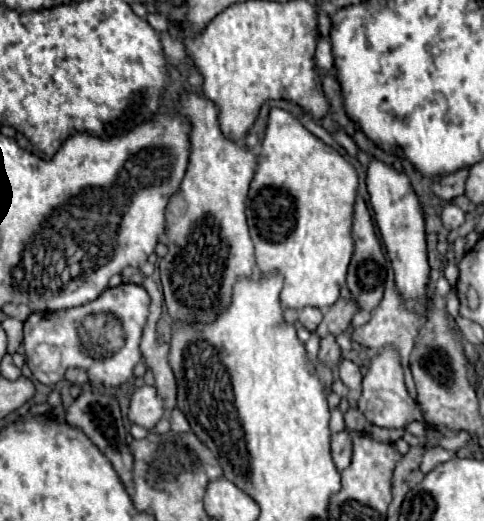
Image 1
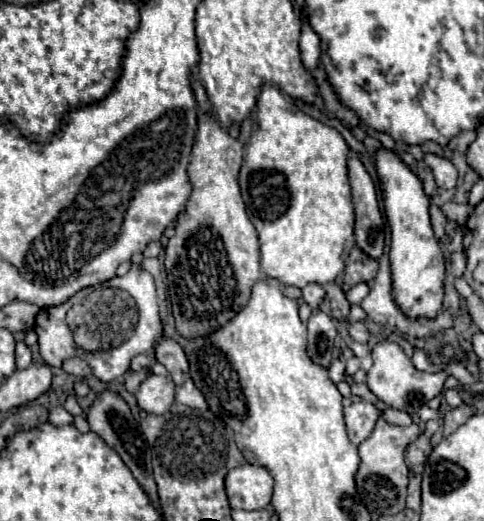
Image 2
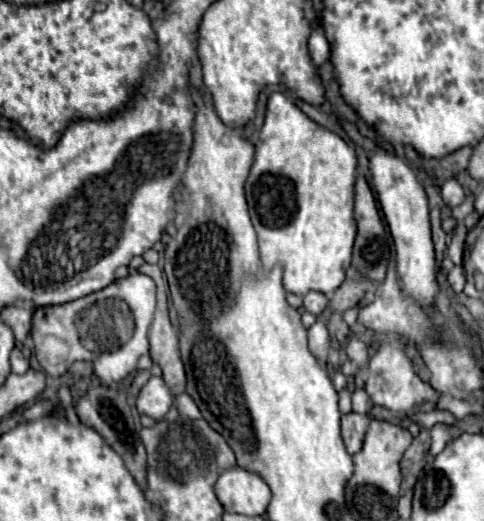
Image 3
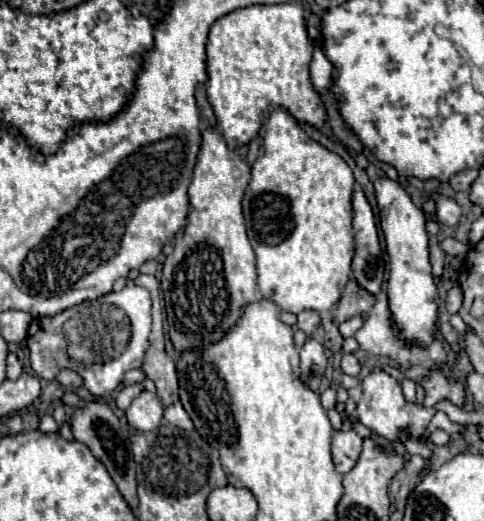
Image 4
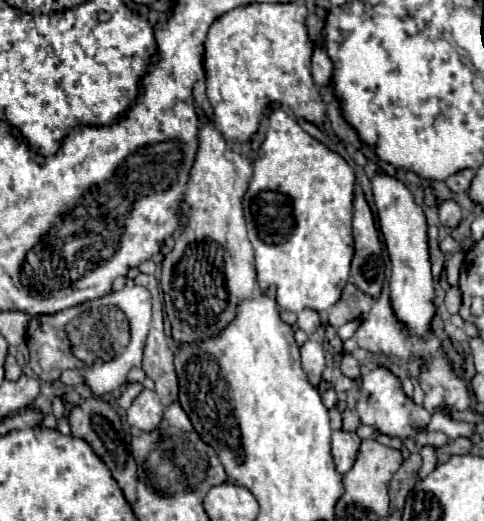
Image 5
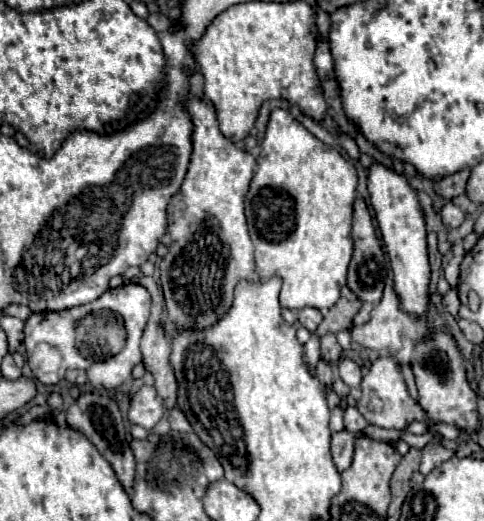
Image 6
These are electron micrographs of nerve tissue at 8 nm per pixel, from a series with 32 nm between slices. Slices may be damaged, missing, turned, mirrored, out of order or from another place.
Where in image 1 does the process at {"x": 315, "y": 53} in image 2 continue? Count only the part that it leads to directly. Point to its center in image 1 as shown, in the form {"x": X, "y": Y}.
{"x": 325, "y": 58}

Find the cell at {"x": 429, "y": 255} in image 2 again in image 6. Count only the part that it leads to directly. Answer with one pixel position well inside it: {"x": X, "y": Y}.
{"x": 400, "y": 219}

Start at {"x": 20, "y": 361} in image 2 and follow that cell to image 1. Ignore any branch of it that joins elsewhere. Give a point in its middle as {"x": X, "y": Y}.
{"x": 10, "y": 371}

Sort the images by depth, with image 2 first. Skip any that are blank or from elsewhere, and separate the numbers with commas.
2, 4, 5, 3, 6, 1

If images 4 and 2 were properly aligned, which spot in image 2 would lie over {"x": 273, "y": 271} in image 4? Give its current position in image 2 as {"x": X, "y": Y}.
{"x": 275, "y": 246}

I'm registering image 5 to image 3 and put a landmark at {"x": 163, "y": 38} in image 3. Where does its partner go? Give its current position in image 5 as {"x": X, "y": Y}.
{"x": 167, "y": 50}

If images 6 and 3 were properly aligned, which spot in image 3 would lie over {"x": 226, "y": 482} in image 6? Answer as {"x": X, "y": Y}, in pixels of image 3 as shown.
{"x": 237, "y": 468}

